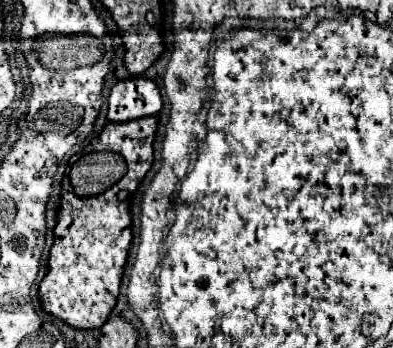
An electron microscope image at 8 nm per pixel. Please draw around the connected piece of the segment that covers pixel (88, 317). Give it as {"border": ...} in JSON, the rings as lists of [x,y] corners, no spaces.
{"border":[[[136,164],[128,166],[120,184],[114,184],[108,192],[88,198],[80,198],[74,192],[62,192],[62,200],[56,210],[50,264],[44,280],[40,282],[40,300],[46,302],[48,314],[56,314],[56,318],[72,328],[100,328],[116,304],[128,246],[132,242],[128,212],[130,194],[146,172],[148,170],[140,170]]]}

